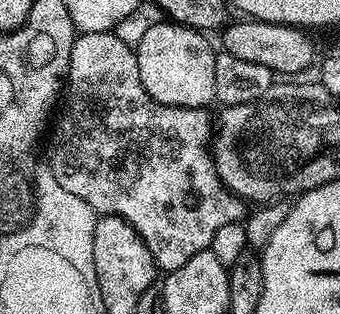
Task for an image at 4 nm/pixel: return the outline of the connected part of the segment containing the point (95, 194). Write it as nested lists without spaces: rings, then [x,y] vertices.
[[[79,32],[74,38],[60,112],[49,134],[50,174],[64,191],[72,191],[76,199],[84,199],[95,214],[125,219],[148,247],[155,266],[163,274],[171,273],[176,267],[184,267],[192,255],[209,249],[212,235],[216,235],[224,223],[242,221],[244,217],[242,198],[234,196],[223,185],[208,156],[212,117],[206,112],[205,108],[165,105],[152,99],[148,91],[144,91],[144,83],[140,83],[137,52],[121,41],[117,32]]]

